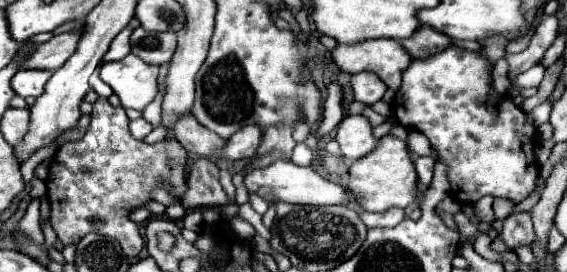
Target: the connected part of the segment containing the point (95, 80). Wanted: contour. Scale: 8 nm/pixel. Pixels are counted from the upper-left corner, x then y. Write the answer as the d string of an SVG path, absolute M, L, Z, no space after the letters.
M102 62L98 65L94 73L89 79L89 85L92 90L94 90L99 97L109 98L113 94L113 90L109 85L104 83L99 77L100 67L103 65Z

